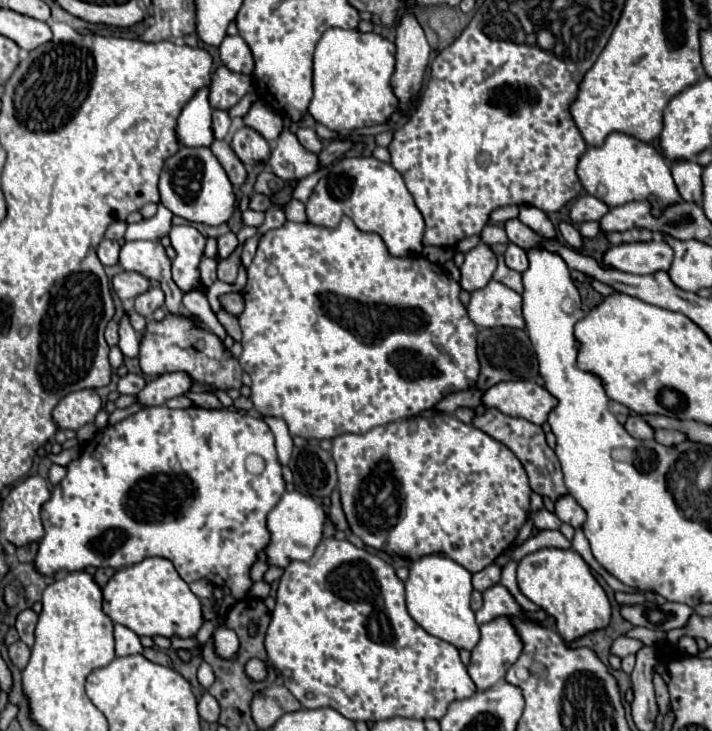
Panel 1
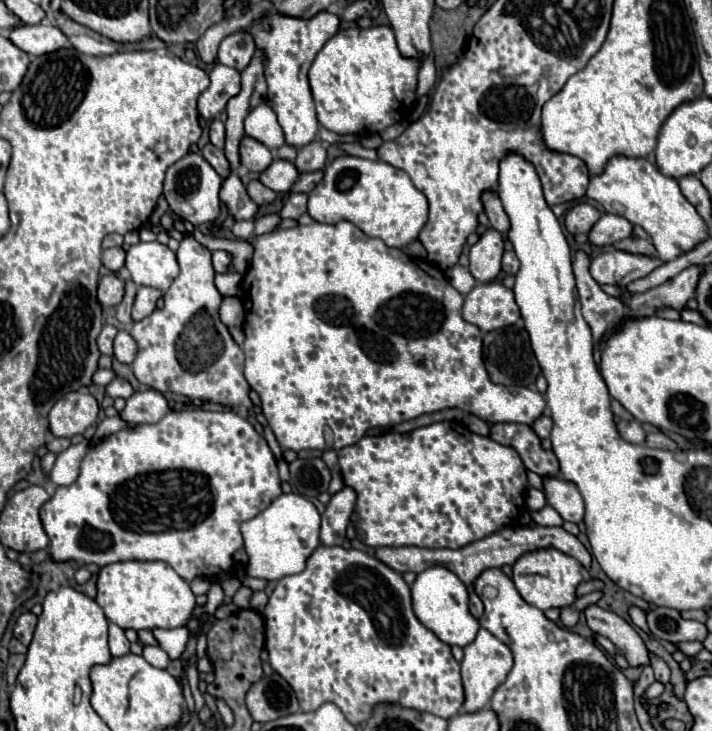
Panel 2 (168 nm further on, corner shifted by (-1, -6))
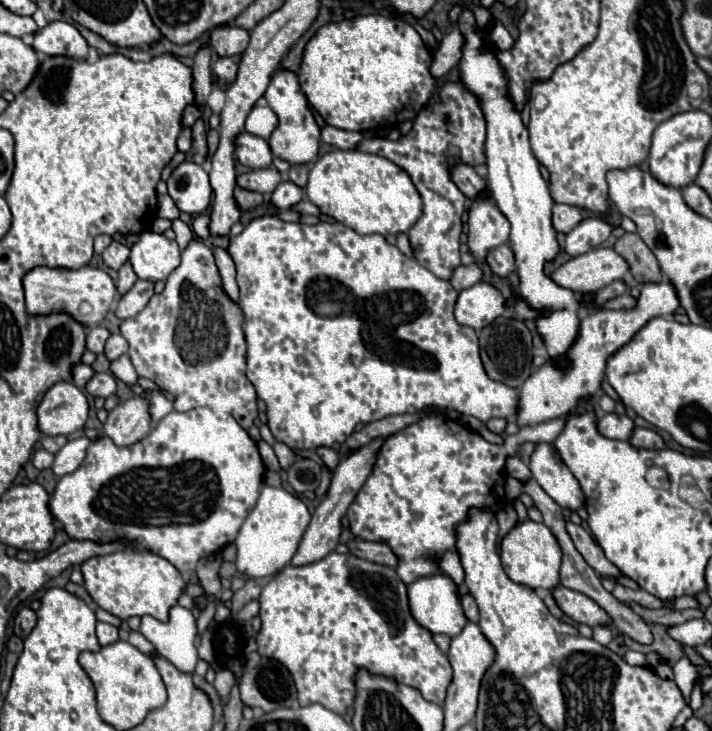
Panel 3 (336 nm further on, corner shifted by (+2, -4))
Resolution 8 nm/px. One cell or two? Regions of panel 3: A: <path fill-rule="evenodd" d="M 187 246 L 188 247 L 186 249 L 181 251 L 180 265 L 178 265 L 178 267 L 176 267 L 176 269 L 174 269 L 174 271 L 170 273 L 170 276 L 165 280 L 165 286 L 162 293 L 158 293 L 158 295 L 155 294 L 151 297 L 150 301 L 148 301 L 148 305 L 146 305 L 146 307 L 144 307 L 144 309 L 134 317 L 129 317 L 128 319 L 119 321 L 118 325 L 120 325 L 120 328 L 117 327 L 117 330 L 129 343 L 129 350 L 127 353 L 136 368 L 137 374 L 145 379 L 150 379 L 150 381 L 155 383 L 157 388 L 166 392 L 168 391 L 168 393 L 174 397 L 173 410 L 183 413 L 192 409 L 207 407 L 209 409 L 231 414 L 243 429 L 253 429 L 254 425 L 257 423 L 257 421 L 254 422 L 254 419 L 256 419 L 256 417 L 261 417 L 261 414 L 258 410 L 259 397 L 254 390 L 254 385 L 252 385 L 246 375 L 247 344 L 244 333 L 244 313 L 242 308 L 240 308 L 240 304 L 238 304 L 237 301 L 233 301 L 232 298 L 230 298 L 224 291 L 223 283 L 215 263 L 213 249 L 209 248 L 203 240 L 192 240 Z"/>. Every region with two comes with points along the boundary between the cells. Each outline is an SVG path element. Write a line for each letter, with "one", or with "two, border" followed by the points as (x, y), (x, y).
A: one

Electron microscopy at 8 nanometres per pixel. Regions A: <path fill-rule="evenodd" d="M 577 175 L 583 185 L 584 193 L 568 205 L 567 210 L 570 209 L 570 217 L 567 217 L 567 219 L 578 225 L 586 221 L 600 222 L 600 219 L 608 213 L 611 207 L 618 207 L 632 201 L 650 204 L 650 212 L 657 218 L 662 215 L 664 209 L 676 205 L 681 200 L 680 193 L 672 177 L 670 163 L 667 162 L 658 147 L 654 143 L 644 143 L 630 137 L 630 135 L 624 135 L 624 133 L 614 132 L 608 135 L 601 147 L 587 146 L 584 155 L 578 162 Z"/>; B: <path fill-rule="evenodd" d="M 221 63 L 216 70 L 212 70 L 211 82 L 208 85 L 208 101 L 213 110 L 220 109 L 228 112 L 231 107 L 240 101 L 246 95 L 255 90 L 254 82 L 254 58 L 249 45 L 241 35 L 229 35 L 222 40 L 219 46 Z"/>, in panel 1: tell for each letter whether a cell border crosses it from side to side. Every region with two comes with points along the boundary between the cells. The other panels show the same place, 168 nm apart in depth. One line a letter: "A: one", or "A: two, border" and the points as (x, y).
A: two, border (584, 193), (586, 192), (599, 198), (610, 207)
B: two, border (221, 63), (236, 72), (252, 74)

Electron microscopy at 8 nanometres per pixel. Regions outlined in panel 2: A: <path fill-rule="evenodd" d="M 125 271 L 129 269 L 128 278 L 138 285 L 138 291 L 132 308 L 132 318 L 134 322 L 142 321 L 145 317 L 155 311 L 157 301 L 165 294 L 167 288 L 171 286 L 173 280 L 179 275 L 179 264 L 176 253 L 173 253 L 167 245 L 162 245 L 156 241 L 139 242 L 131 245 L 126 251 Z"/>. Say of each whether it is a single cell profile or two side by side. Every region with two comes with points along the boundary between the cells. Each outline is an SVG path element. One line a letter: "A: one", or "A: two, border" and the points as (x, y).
A: two, border (138, 287), (142, 285), (153, 286), (162, 293)

